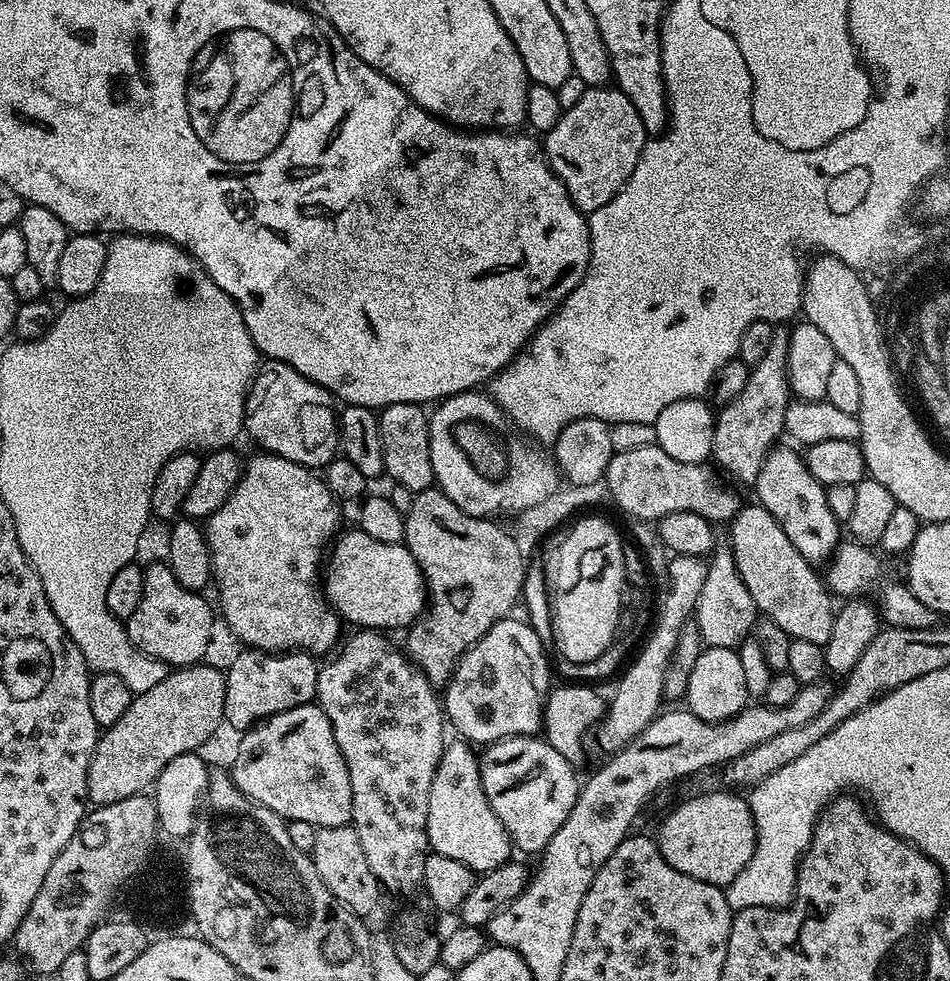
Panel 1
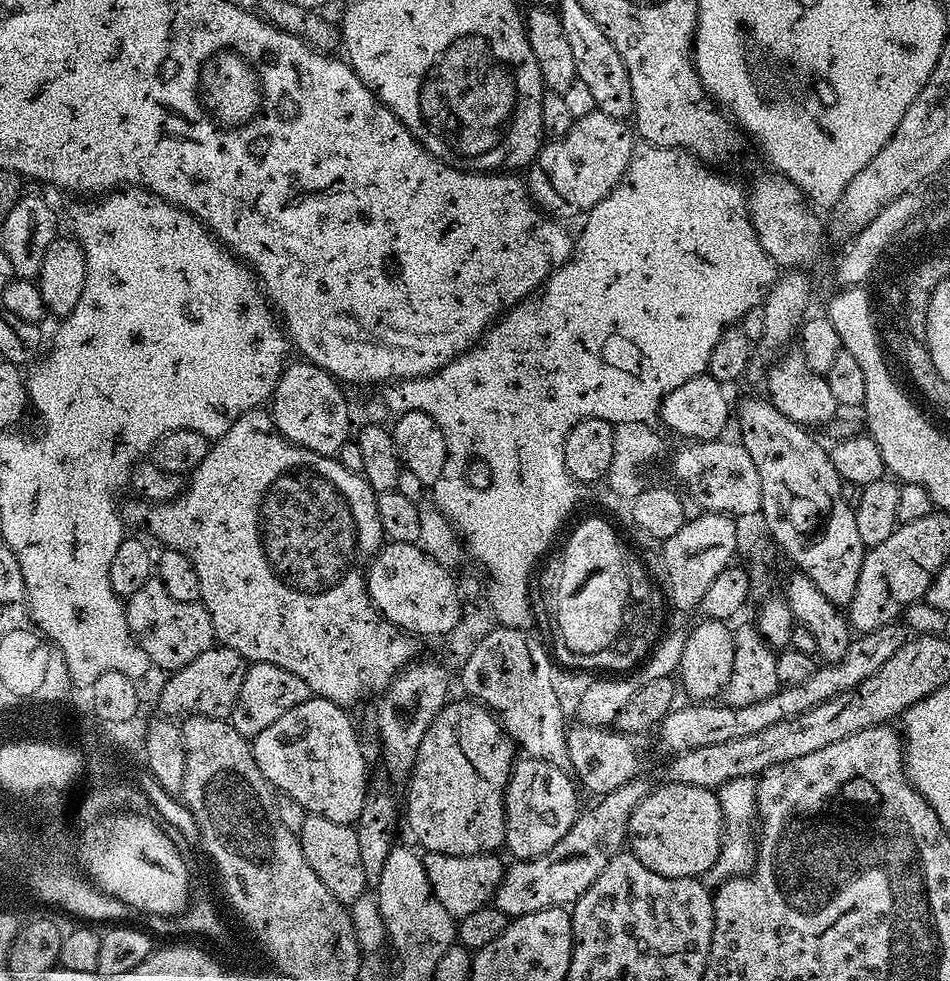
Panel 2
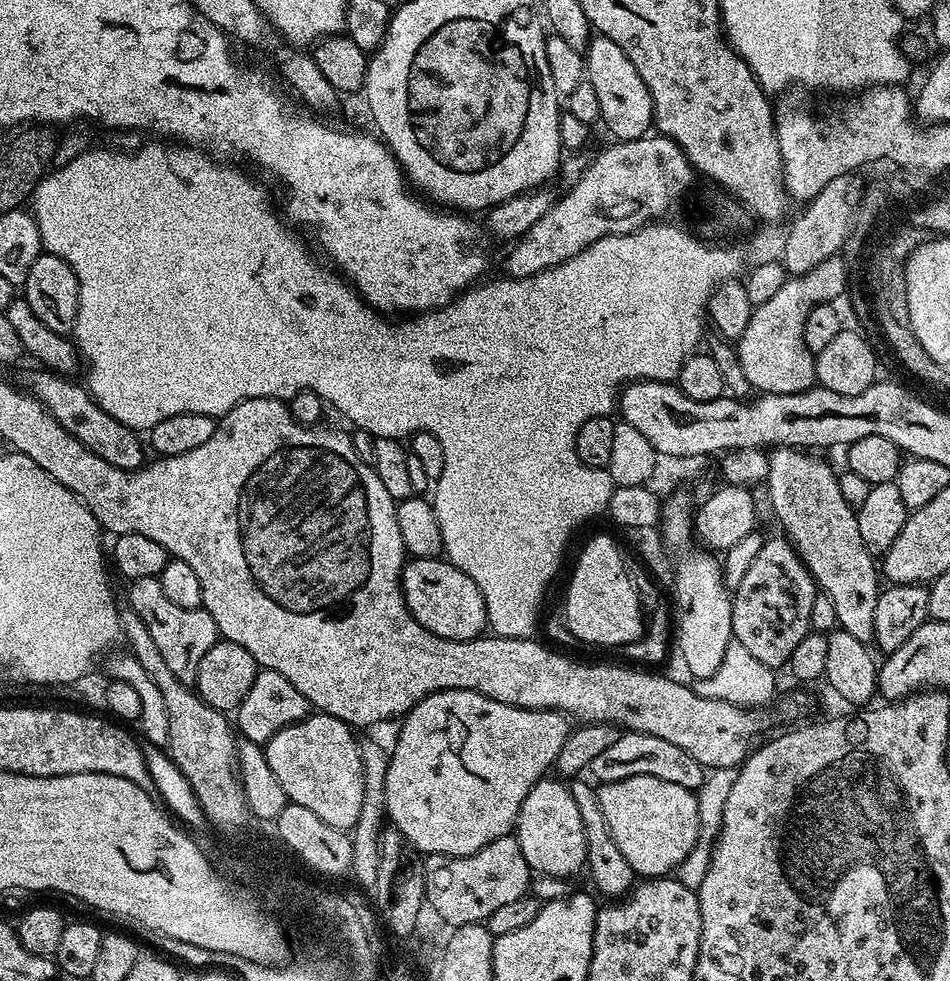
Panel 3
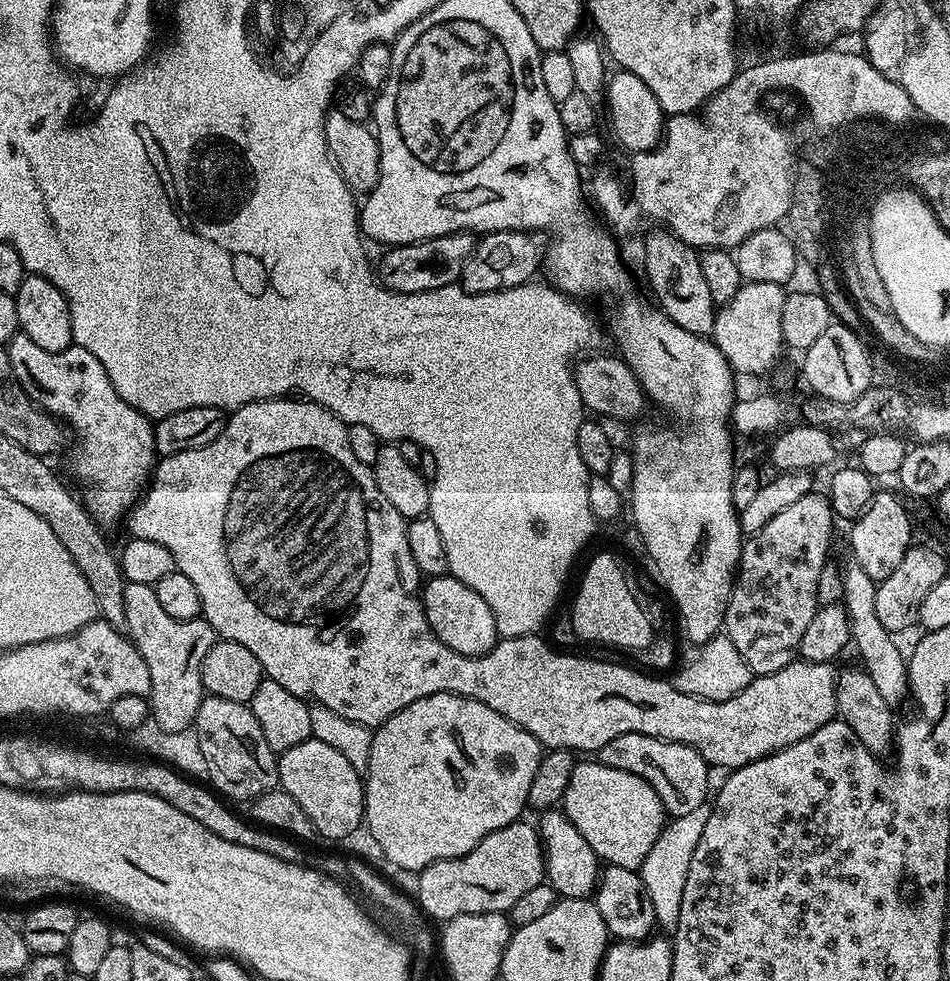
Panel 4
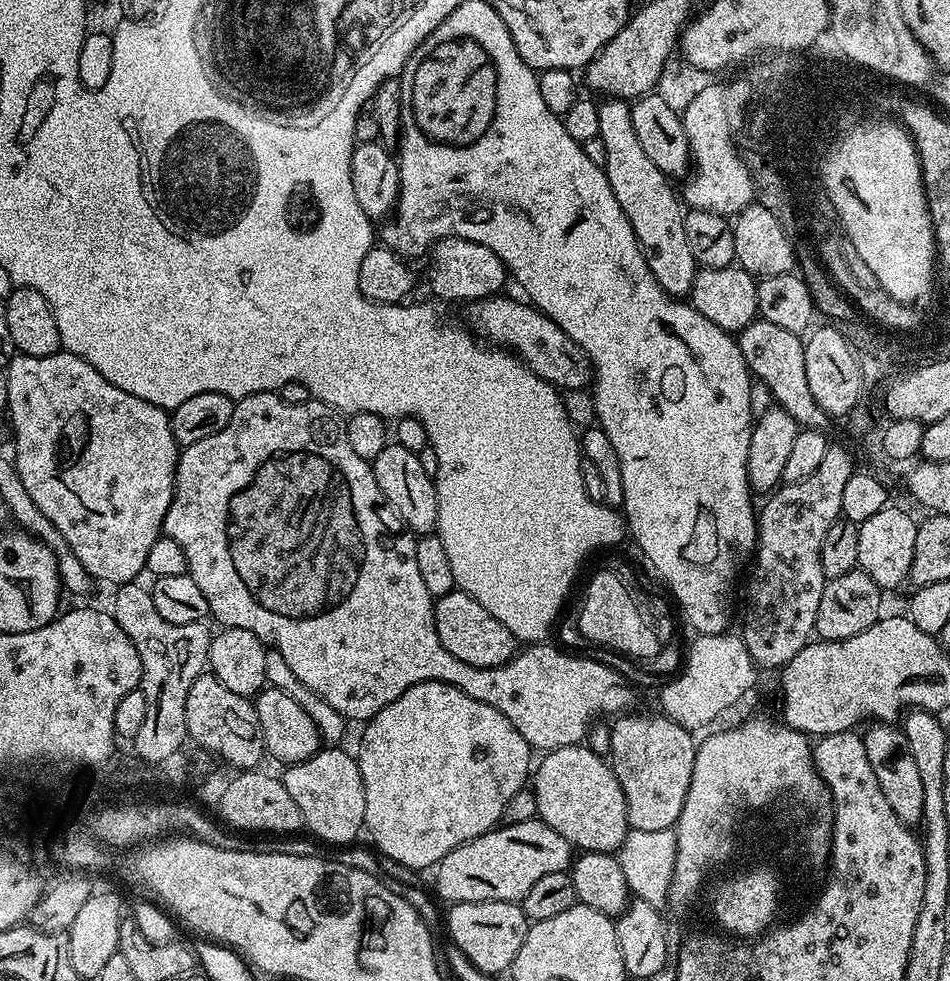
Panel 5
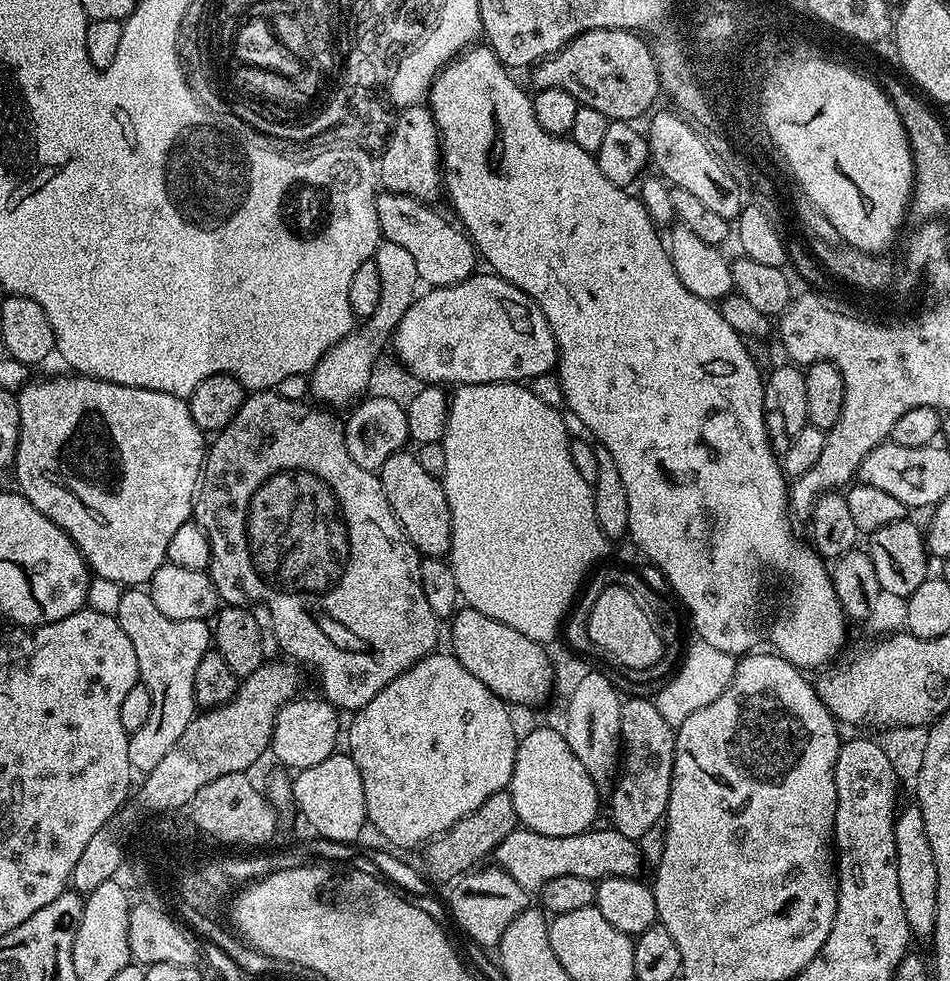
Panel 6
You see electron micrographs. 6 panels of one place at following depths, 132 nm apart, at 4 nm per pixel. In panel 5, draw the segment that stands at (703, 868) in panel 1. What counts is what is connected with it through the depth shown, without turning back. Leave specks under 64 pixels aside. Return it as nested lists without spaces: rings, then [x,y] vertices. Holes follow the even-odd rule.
[[[571,744],[565,748],[553,748],[543,753],[544,761],[537,763],[534,768],[534,791],[536,794],[536,815],[539,819],[544,821],[546,826],[550,826],[554,830],[558,830],[558,834],[562,834],[562,838],[566,838],[566,842],[570,842],[573,849],[580,852],[610,852],[615,853],[619,849],[620,843],[626,838],[628,829],[630,827],[628,823],[628,807],[626,806],[626,798],[624,797],[624,791],[622,786],[618,782],[618,778],[612,773],[611,763],[606,762],[605,757],[599,752],[593,752],[591,748],[587,746],[581,746],[580,744]]]

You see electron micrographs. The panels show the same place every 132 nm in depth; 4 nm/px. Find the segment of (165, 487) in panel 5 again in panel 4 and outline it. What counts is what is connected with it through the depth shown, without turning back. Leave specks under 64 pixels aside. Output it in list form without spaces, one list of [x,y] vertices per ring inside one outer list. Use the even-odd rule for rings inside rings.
[[[17,334],[7,344],[11,379],[40,408],[63,422],[76,435],[68,464],[84,487],[82,503],[101,526],[116,524],[140,499],[157,463],[154,424],[114,390],[102,362],[90,350],[75,346],[51,352]]]

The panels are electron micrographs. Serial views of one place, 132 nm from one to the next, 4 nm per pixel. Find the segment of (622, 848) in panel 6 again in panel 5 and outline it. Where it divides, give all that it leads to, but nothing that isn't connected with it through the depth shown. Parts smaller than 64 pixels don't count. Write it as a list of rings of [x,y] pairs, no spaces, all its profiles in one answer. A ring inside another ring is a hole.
[[[537,818],[530,822],[518,822],[517,824],[504,824],[492,829],[491,832],[482,834],[478,838],[474,838],[470,842],[466,842],[462,846],[458,846],[454,850],[450,850],[450,854],[446,854],[446,858],[442,858],[440,863],[435,865],[436,872],[436,892],[435,895],[441,901],[445,900],[445,905],[461,904],[462,902],[486,902],[487,900],[497,900],[498,902],[522,902],[526,898],[526,893],[531,890],[545,874],[558,874],[559,872],[568,872],[574,863],[574,849],[570,842],[566,842],[566,838],[562,838],[562,834],[558,834],[558,830],[554,830],[550,826],[546,826],[544,821]]]

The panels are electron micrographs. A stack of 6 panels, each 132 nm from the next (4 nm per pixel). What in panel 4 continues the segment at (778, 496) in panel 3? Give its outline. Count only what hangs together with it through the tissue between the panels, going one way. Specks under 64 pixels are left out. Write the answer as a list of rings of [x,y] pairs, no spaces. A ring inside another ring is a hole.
[[[852,562],[849,568],[843,569],[844,573],[844,599],[842,601],[848,617],[850,618],[850,634],[852,644],[856,652],[860,655],[859,663],[864,671],[870,674],[874,682],[874,687],[882,693],[882,698],[893,706],[899,706],[903,700],[909,699],[908,690],[908,662],[905,653],[900,653],[900,648],[896,645],[897,637],[882,626],[882,621],[878,619],[878,610],[874,607],[876,597],[877,581],[866,574],[859,566]]]

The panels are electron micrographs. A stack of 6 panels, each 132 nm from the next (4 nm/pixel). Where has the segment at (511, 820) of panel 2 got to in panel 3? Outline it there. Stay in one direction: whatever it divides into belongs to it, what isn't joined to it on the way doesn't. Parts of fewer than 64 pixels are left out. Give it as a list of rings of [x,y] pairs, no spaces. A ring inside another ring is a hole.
[[[556,778],[538,781],[522,802],[514,835],[518,846],[522,846],[522,858],[526,858],[533,873],[568,880],[585,871],[588,859],[582,814],[578,814],[572,789],[567,783]]]

